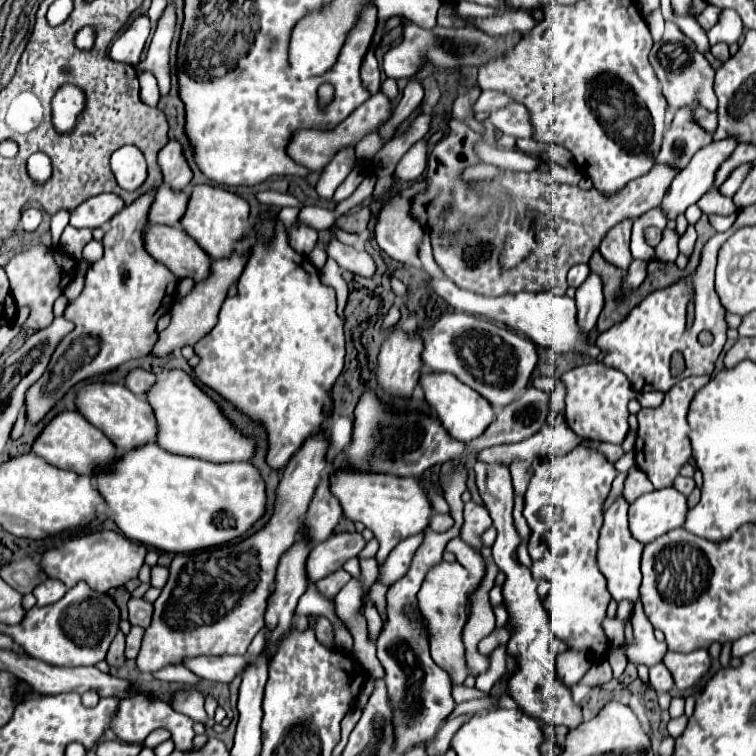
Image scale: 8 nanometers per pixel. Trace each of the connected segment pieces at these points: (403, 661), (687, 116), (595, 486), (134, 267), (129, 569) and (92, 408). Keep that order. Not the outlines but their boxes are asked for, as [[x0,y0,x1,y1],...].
[[378,461,466,755],[656,109,712,167],[524,445,616,657],[26,191,178,423],[38,529,148,593],[74,383,156,453]]

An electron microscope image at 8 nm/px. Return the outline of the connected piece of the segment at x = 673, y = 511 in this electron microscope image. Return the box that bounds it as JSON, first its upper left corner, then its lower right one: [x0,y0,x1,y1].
[628,487,686,543]

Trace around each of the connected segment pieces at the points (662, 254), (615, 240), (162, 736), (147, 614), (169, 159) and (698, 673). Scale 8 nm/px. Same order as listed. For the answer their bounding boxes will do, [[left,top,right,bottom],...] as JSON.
[[656,229,678,263],[600,219,632,269],[144,729,170,747],[128,599,152,627],[158,141,192,191],[662,649,710,691]]

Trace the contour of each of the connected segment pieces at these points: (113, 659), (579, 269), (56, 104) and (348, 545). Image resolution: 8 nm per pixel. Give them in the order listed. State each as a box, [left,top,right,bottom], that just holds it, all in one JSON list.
[[106,631,126,665],[568,265,590,289],[52,83,86,133],[306,533,366,583]]

